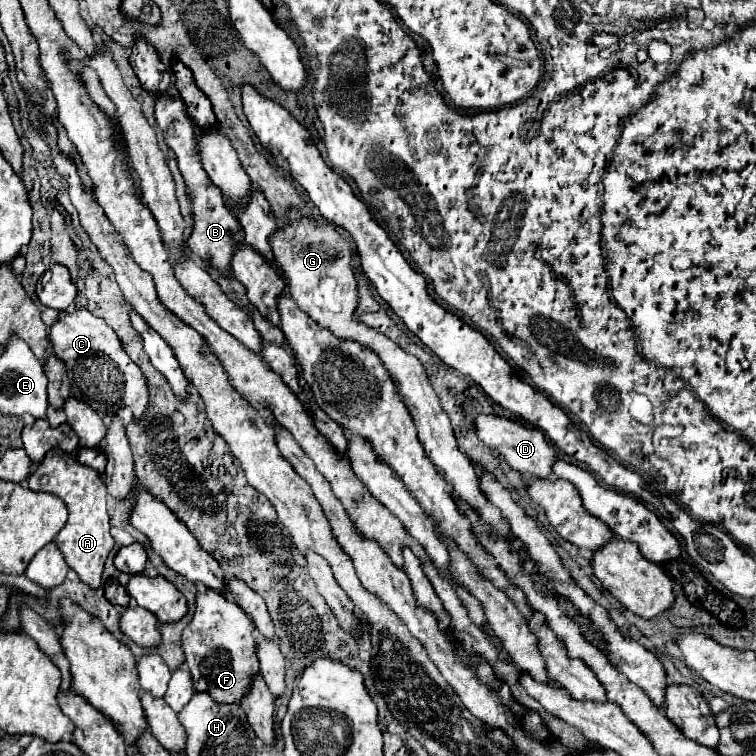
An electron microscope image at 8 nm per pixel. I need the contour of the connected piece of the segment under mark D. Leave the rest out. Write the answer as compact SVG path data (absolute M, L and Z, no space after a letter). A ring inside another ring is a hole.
M480 415L476 419L476 433L478 439L484 441L488 447L498 451L504 461L514 469L520 471L522 475L532 475L538 479L548 479L552 473L552 465L558 461L556 449L546 441L544 433L532 427L526 427L522 423L504 419L504 417L494 417L494 415Z

